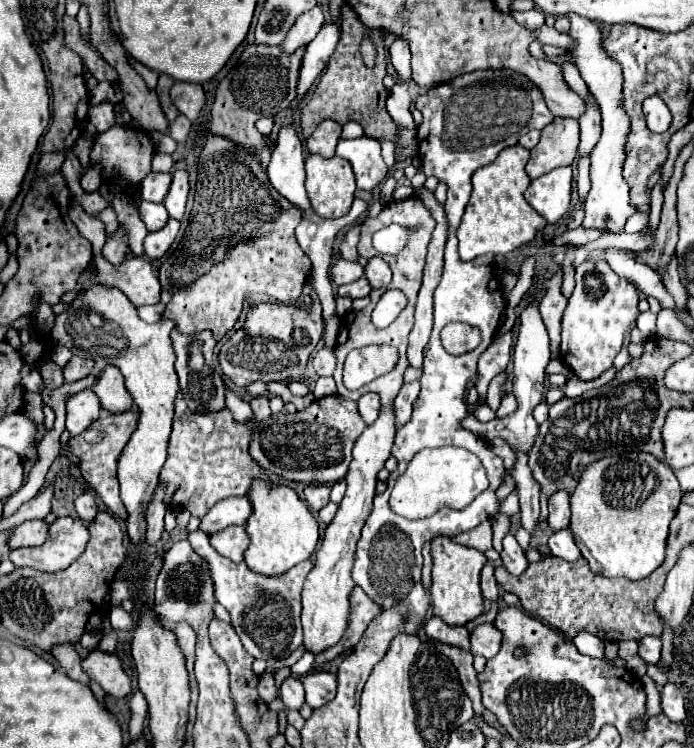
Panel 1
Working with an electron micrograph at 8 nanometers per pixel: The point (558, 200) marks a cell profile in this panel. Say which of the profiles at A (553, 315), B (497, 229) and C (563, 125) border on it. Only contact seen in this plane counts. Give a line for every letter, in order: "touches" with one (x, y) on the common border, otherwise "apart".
A: apart
B: touches (532, 206)
C: touches (550, 170)

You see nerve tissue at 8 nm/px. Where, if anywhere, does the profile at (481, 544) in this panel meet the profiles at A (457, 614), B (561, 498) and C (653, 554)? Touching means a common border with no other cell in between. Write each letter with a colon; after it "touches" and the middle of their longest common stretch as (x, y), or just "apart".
A: touches (465, 546)
B: apart
C: apart

